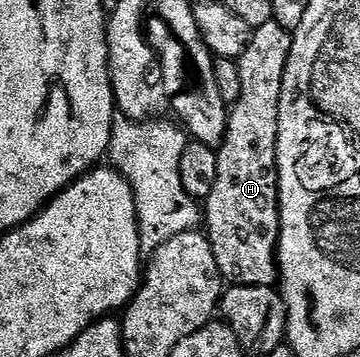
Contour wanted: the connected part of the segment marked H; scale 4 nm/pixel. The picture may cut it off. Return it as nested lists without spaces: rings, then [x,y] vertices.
[[[271,20],[263,26],[253,27],[250,40],[236,62],[238,99],[229,107],[226,134],[222,145],[217,147],[216,184],[204,200],[204,233],[212,244],[219,275],[230,286],[273,287],[278,275],[278,117],[284,68],[288,64],[291,48],[291,31]]]

